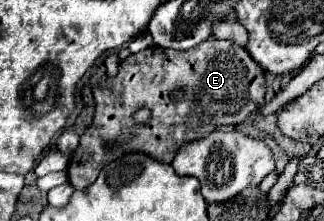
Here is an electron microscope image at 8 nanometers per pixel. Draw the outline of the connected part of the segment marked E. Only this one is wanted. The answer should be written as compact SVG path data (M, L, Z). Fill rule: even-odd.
M208 38L190 50L150 46L130 54L120 62L118 74L114 78L104 76L92 92L96 104L94 122L80 136L80 144L68 164L68 180L76 190L90 186L108 162L126 152L148 154L158 162L170 164L180 144L206 138L212 128L242 124L264 102L266 86L264 72L242 46L230 40ZM178 90L186 90L180 104L174 100ZM140 108L148 108L152 114L146 124L134 120L134 112ZM110 138L118 138L118 144L110 146Z

